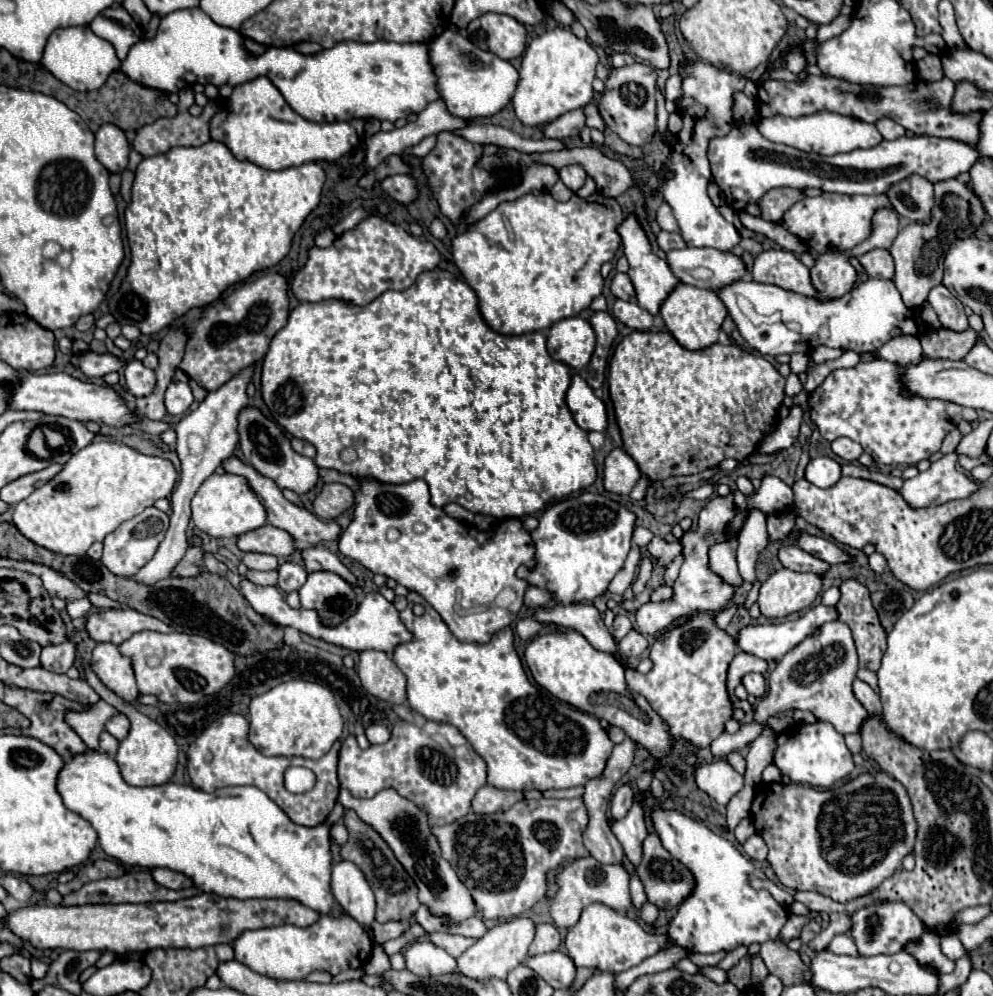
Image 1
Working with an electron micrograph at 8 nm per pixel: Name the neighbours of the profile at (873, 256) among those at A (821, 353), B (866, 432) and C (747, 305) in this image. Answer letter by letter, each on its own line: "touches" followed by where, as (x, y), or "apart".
A: apart
B: apart
C: touches (879, 277)

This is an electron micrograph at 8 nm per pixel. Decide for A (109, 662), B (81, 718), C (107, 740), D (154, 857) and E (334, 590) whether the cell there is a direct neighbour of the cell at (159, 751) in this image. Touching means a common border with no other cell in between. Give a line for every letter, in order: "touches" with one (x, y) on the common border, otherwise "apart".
A: touches (108, 687)
B: touches (110, 704)
C: touches (117, 748)
D: touches (136, 785)
E: apart

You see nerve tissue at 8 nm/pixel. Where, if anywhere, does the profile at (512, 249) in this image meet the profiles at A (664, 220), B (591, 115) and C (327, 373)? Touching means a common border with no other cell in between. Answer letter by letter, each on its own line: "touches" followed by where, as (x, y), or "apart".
A: apart
B: apart
C: touches (483, 316)

